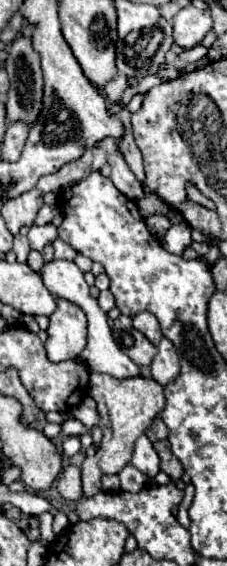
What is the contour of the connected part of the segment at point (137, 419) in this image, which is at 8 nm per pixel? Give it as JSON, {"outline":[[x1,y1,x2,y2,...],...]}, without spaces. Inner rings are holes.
{"outline":[[90,375,88,395,94,397,98,403,98,425,104,433,104,439,100,451,94,457,86,457,82,463,82,489,86,497,98,491,100,477,104,473,120,473,122,467,130,463,136,439,150,427,158,413,162,413,166,403,164,387,160,387,160,383,146,375,136,375,132,379,112,379,112,375]]}

